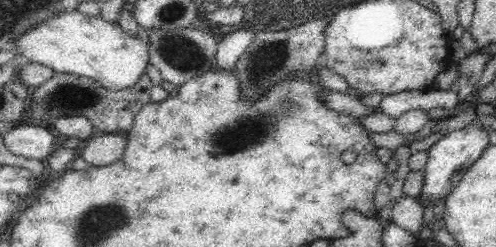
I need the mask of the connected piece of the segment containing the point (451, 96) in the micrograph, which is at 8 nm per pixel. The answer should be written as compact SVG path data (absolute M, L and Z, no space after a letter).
M457 89L404 91L381 98L381 112L394 119L413 110L426 111L433 108L451 110L458 102Z

